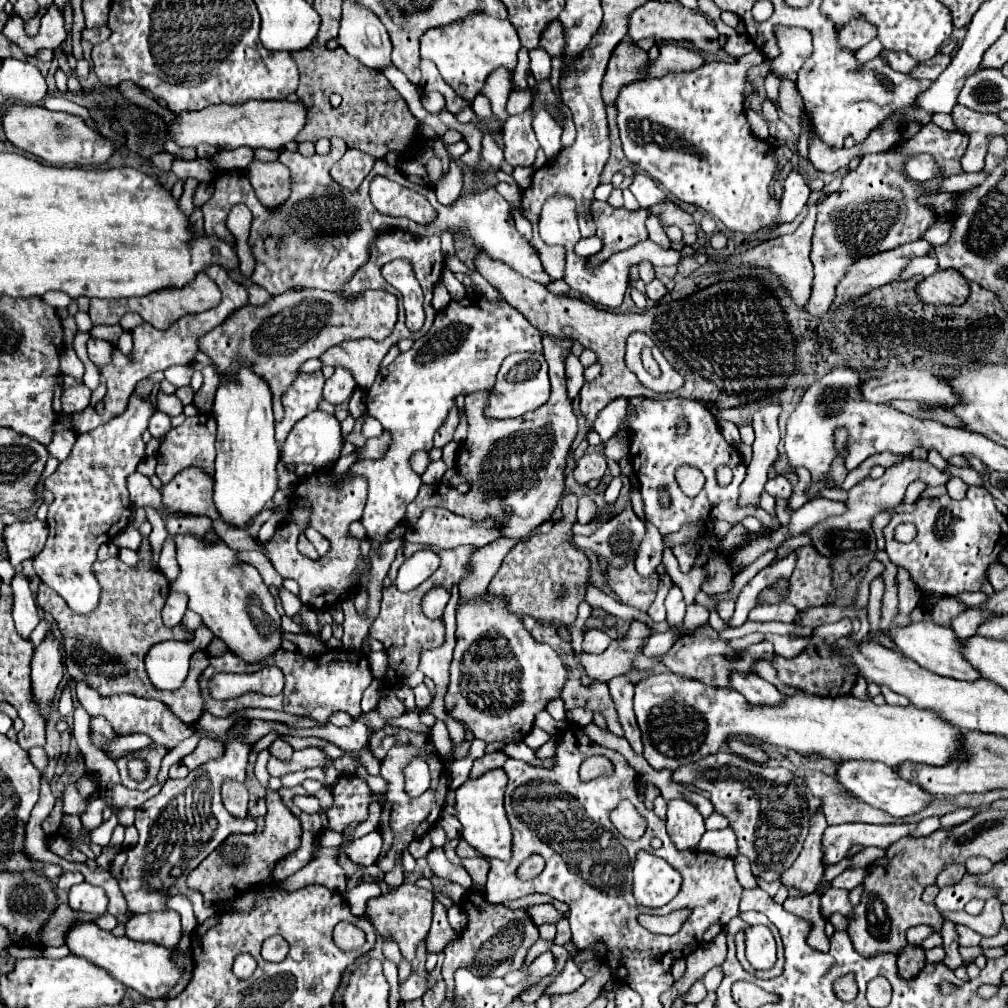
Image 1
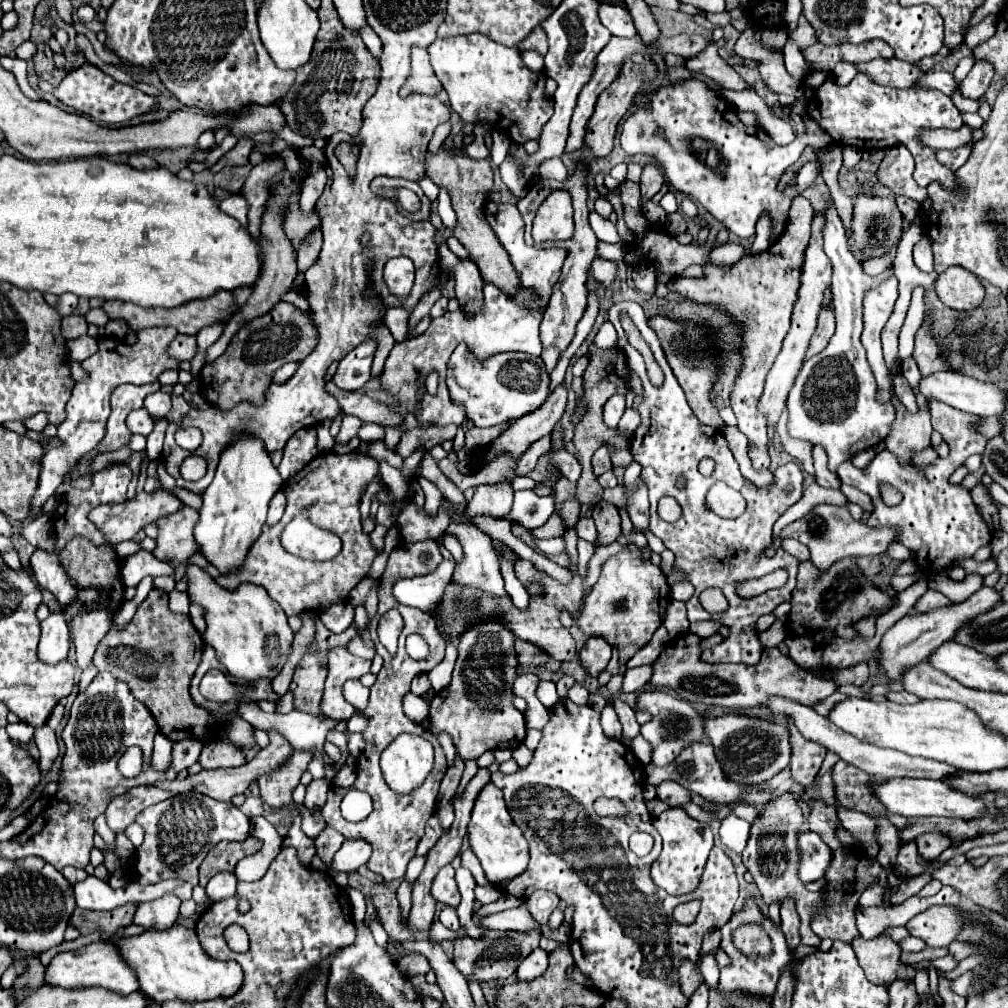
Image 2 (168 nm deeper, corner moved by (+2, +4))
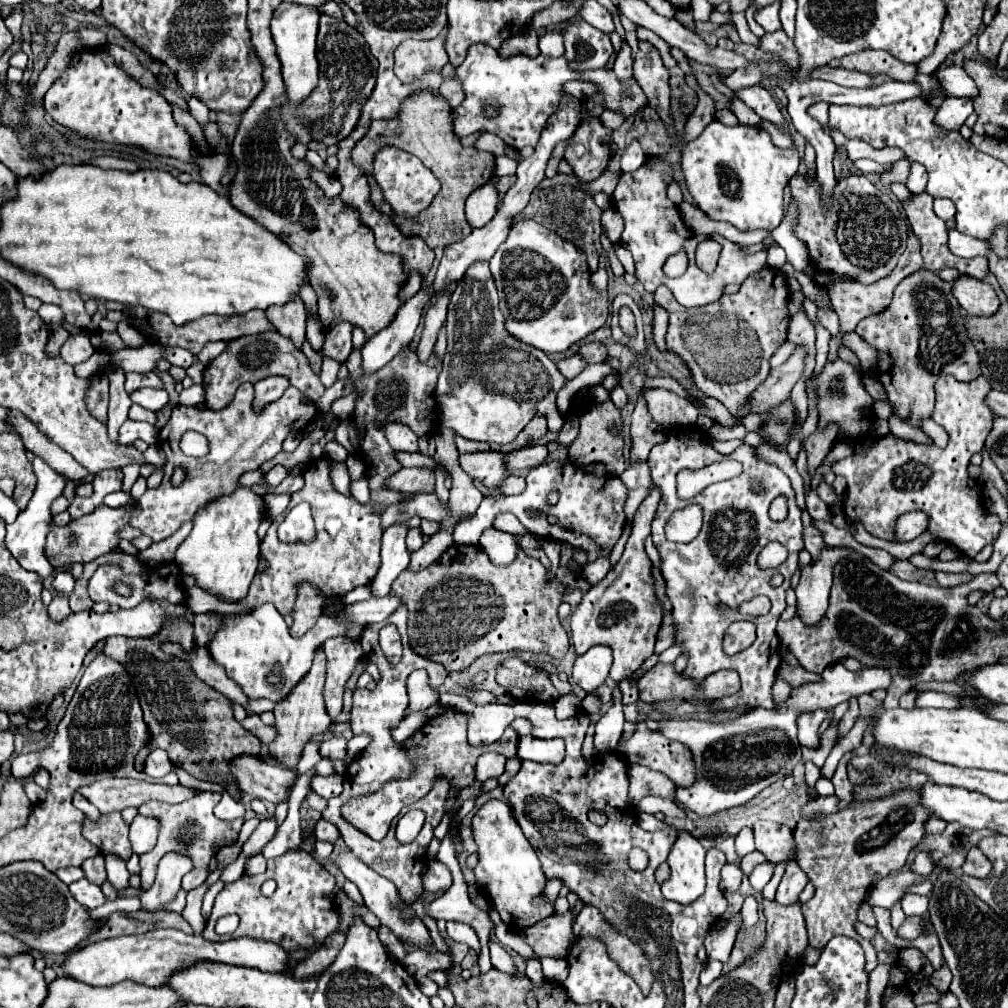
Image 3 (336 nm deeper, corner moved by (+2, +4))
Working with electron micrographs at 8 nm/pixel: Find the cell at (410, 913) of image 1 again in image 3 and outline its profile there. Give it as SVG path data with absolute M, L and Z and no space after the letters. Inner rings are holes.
M434 860L426 866L422 874L422 884L424 892L428 894L444 894L452 886L452 874L444 862Z

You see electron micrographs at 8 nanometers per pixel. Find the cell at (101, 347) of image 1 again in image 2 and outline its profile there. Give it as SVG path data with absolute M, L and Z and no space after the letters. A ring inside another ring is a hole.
M84 334L74 340L68 340L66 348L68 348L68 358L72 362L84 362L88 356L92 356L98 350L98 342L92 336Z

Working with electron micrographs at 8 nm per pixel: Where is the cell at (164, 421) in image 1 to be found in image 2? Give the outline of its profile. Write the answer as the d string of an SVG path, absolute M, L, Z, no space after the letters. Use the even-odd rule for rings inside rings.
M140 408L140 410L136 410L136 412L132 412L132 414L128 416L128 430L130 430L132 434L148 436L148 434L152 432L152 428L154 428L154 422L152 422L150 414L148 414L144 408Z

